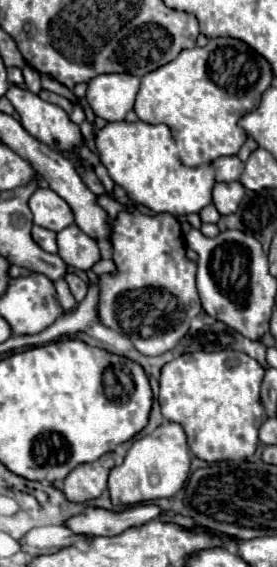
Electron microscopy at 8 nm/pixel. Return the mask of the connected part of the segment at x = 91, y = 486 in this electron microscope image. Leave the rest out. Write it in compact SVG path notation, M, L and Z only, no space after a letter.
M105 459L79 465L67 475L63 493L73 503L87 503L107 491L107 477L109 467L105 467Z

